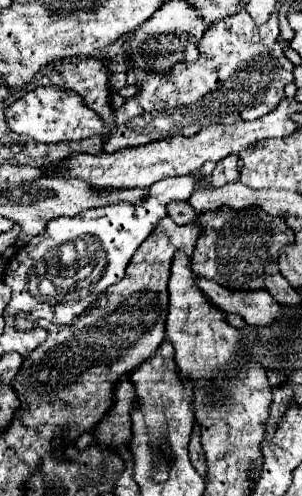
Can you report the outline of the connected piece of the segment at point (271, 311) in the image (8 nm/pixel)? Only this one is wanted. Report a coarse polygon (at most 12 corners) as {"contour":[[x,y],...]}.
{"contour":[[199,278],[219,310],[251,326],[273,324],[283,308],[265,290],[237,292]]}

